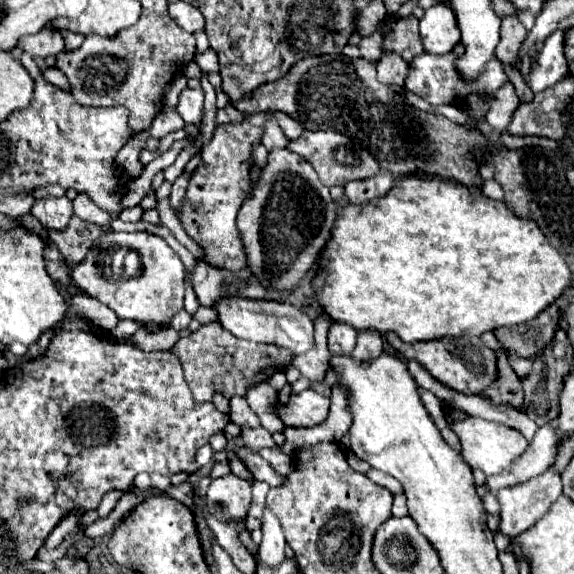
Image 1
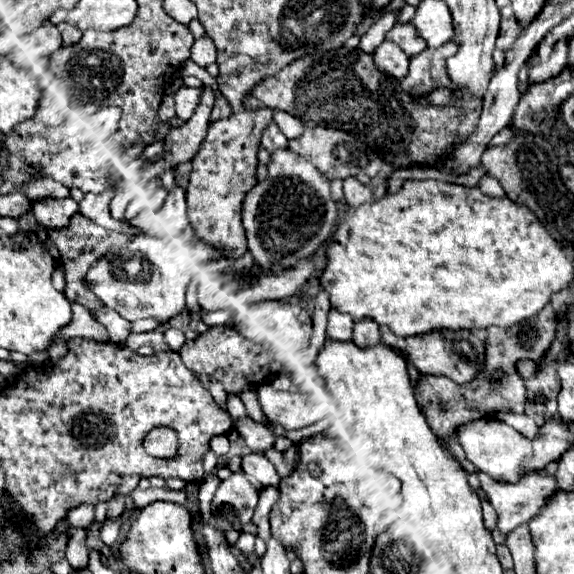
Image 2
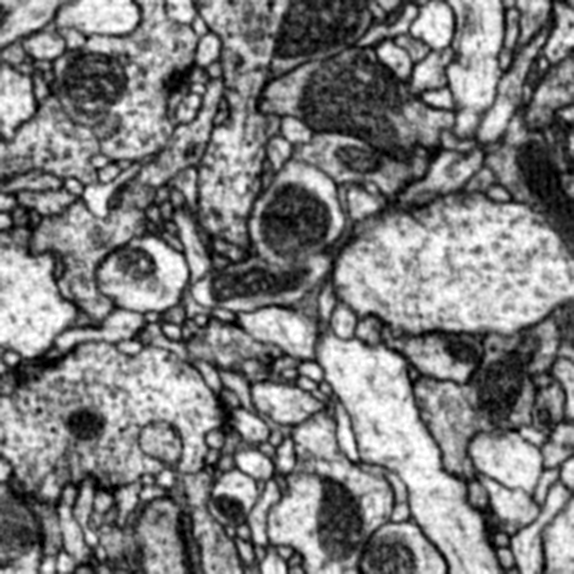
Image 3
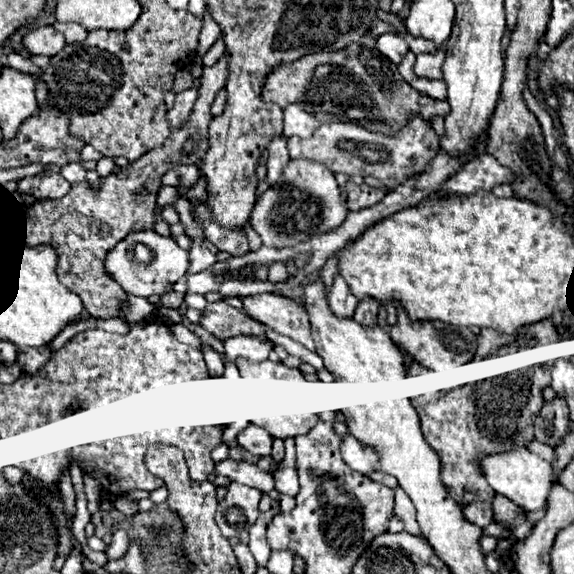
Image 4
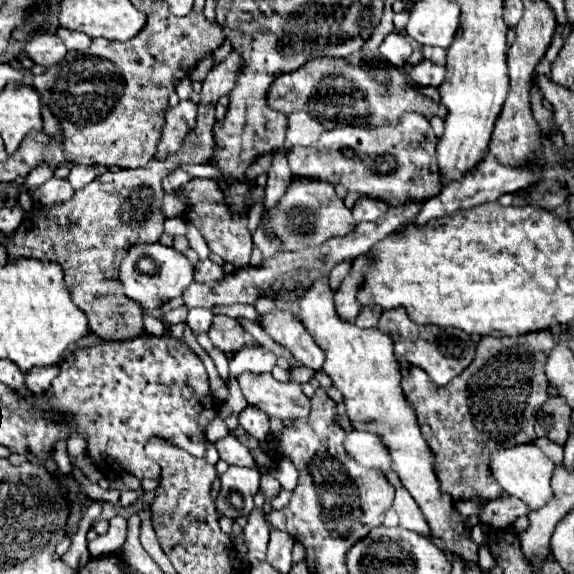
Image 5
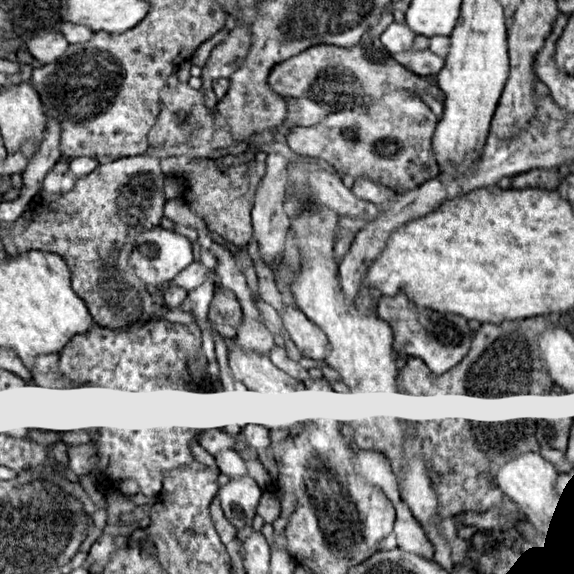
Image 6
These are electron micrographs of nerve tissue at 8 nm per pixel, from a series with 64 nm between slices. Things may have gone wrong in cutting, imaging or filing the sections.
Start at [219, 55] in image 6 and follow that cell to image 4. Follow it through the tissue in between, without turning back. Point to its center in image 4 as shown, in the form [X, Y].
[83, 227]

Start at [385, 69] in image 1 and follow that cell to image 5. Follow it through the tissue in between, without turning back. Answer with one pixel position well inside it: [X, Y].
[397, 50]

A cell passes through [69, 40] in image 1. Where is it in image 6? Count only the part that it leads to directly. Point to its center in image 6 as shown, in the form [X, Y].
[76, 33]

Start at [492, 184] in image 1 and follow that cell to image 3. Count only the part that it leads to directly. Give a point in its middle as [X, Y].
[497, 193]

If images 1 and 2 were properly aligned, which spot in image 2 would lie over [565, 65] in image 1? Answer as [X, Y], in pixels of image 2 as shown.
[562, 61]

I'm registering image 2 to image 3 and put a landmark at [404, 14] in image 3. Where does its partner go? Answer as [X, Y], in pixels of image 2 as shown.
[401, 10]

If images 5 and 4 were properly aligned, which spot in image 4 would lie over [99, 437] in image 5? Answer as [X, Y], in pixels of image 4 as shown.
[102, 451]

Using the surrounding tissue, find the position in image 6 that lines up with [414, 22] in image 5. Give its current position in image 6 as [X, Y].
[414, 11]

